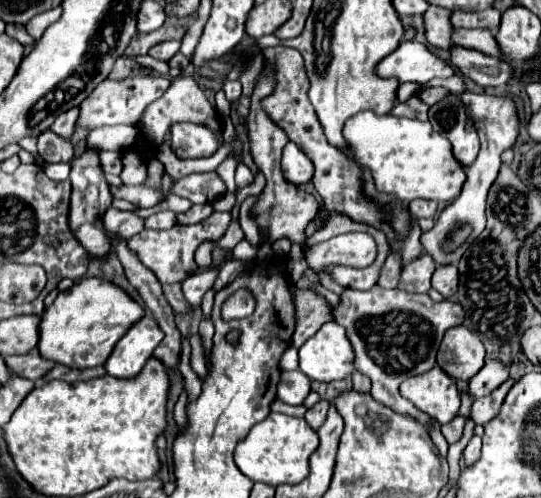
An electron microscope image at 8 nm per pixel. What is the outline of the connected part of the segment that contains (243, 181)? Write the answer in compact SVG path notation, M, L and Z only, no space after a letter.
M241 162L241 164L237 166L237 172L235 172L235 184L237 184L237 190L249 186L251 182L253 182L253 172Z

